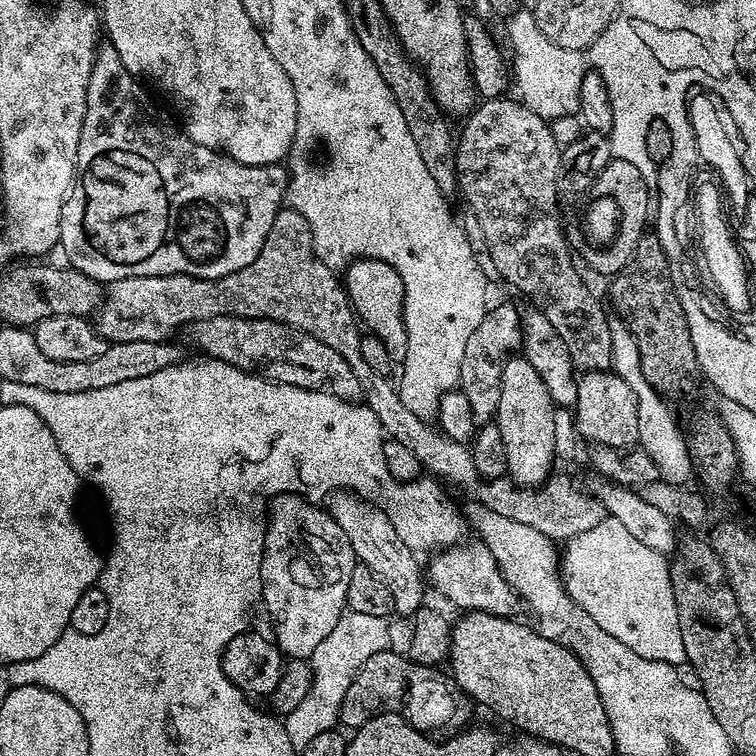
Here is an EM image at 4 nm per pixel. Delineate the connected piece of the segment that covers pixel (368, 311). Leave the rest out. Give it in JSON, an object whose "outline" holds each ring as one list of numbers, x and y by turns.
{"outline":[[361,258,348,265,342,283,348,293,348,301,352,304,352,311,362,321,363,327,384,343,393,361,403,362,408,353,408,339,404,321,404,283,398,270,394,270,394,266,384,260]]}

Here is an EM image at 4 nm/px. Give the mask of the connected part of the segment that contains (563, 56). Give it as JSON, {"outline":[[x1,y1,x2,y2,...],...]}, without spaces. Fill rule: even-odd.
{"outline":[[517,10,507,17,508,24,508,44,512,47,512,56,510,52,510,76,514,81,514,92,521,104,526,105,534,114,538,114,544,120,549,122,562,118,564,115,576,114,580,110,580,87,582,86,582,77,586,71,583,55,569,54,561,50,542,30,538,30,538,22,532,17,531,11]]}

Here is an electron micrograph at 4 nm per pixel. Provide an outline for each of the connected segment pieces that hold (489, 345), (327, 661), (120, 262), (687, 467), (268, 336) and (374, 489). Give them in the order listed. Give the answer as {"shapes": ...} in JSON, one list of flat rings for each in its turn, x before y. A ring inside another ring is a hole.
{"shapes":[[[500,304,495,308,496,305,484,313,478,330,470,334,470,342,466,342,466,354,460,371,458,388,466,394,468,408,472,411,472,417,475,418,477,425,489,423,498,410,501,365,498,360,496,364,496,356,507,357,515,353,522,344,521,313,519,311,516,313,516,308,512,304]],[[348,610,338,618,338,626,318,642,314,654,310,658,312,666,312,685,310,694,302,698,302,703,282,723,290,742,297,750,303,750,318,738,318,734,331,732,340,724,340,707,342,698,346,698,346,690,350,690,350,682,362,670,362,665,374,654,389,651,388,643,392,640,392,632,388,629,389,621,383,616,374,614,358,614]],[[109,42,101,43,100,47,96,49,96,61,92,67,90,74,90,86,86,90,86,114,82,122,82,134,78,142,78,158,76,159,76,178,72,182,72,190,68,193,66,202,62,206,62,222,60,223,60,242,59,247,64,248,64,252,68,255,67,263,71,267,77,268,82,274,86,274,90,278,99,280,101,285,107,286,112,284,115,280,122,278,134,278,135,276,165,276,166,274,186,274,187,276,197,276,198,278,222,278,226,274,234,274,238,270,242,270,242,266,250,266,250,262,254,262,254,258,258,258,258,250,262,250,262,246,266,242,266,234,270,234,270,226,274,226,274,218,279,214,282,205,285,203,288,195,288,177,290,175,289,169,283,163,279,164,259,164,258,166,250,166,238,162,234,158,225,156,222,152,217,152,214,148,207,148,206,146,198,146,198,142,194,142,189,136,185,135,179,127,176,128,167,120,166,117,160,113,158,105,152,101,152,96,143,88,145,85,141,83,137,77,132,73,127,72,126,66,122,66,122,62,118,58,118,50]],[[625,335,625,340,617,339,614,344,615,351,612,354,611,371,623,378,630,386,630,390,636,392,638,398,638,444,654,458,654,464,660,471,660,479,667,480,669,484,687,485,688,475,691,477,694,472,692,457,688,455,688,442,685,429,680,428,674,413,668,409,669,401,661,393,657,392,650,382,640,372,640,355,638,346,632,335]],[[219,316,188,325,186,335,198,351,208,355,205,357,261,376,263,380,298,386,353,402,359,401,364,395,362,382,358,382,358,374,354,374,350,362,346,362,338,350,330,350,326,342,318,342,318,338,306,334,301,328,292,328,289,324,273,320]],[[386,466,376,468,374,484,352,484,347,491,364,497,372,504,377,504,390,518,390,526,398,530,398,538,410,546,417,554,435,553,442,548,450,548,465,539,464,516,456,509,456,504,444,493,445,485,436,478,417,478,415,480,396,480],[444,487,444,488,443,488]]]}

